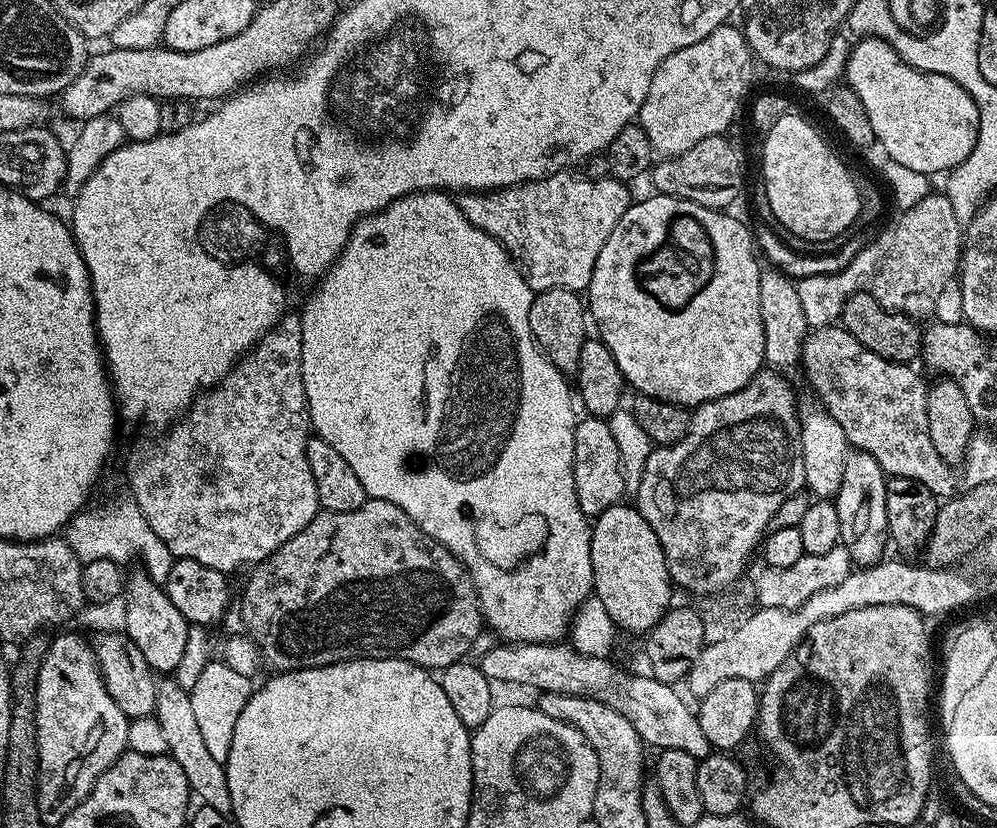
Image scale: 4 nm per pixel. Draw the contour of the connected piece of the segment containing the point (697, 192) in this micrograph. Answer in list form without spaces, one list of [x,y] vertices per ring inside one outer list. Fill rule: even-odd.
[[[727,135],[702,138],[702,142],[697,142],[696,145],[690,146],[690,150],[685,150],[682,154],[657,159],[650,172],[652,184],[656,187],[653,189],[661,196],[682,198],[690,202],[698,202],[698,206],[706,206],[717,210],[727,209],[728,204],[734,202],[734,198],[738,198],[745,191],[744,164],[740,161],[739,150],[728,139]]]

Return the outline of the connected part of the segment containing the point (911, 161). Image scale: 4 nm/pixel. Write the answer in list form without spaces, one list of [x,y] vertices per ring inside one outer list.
[[[872,36],[857,39],[851,45],[844,76],[847,87],[852,88],[854,94],[858,94],[862,106],[866,106],[866,118],[870,118],[876,144],[884,147],[883,155],[887,159],[931,177],[935,172],[947,174],[963,160],[970,158],[970,150],[974,150],[978,142],[980,111],[974,98],[970,98],[970,94],[958,86],[958,82],[950,82],[950,78],[942,74],[930,74],[910,67],[887,42]]]

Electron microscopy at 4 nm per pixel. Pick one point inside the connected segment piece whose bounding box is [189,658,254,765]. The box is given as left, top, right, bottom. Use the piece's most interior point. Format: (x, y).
(220, 694)

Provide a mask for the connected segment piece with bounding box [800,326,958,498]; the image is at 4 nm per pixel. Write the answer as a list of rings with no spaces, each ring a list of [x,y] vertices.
[[[843,326],[809,331],[804,339],[800,360],[813,390],[820,395],[819,403],[842,426],[849,445],[855,451],[870,454],[874,462],[882,466],[885,477],[901,476],[914,482],[922,482],[922,486],[926,486],[926,490],[930,490],[930,494],[937,498],[957,495],[953,465],[947,464],[938,454],[938,450],[934,450],[934,442],[930,442],[930,426],[926,414],[928,389],[925,381],[920,381],[915,367],[878,358],[878,354],[866,350],[866,346],[855,340]]]

